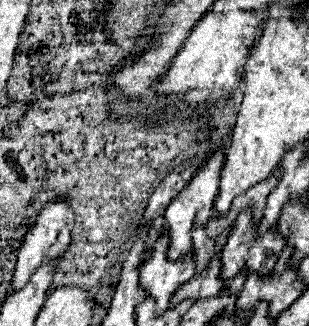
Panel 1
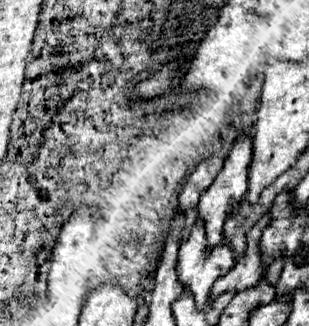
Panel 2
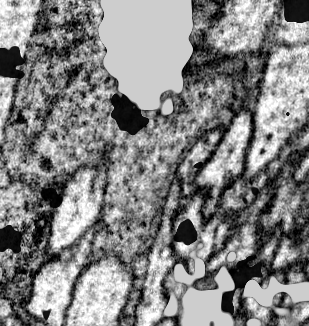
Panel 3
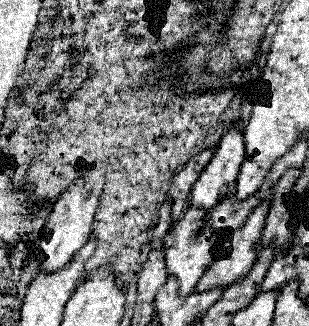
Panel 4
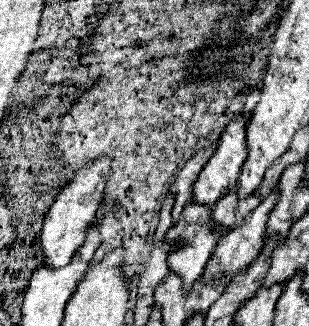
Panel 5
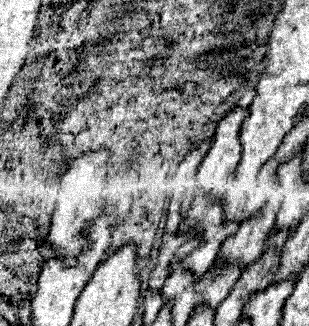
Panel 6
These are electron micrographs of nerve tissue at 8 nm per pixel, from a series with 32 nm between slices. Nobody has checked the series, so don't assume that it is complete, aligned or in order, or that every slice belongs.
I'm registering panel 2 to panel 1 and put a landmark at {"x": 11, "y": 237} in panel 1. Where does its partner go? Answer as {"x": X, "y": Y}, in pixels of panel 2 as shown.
{"x": 38, "y": 257}

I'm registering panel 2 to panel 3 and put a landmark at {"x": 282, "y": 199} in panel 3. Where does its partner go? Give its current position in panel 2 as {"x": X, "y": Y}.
{"x": 287, "y": 217}

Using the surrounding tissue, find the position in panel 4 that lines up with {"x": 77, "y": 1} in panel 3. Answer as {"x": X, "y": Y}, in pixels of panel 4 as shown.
{"x": 67, "y": 25}

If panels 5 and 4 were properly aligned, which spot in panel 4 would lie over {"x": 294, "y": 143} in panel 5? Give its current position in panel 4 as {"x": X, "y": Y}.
{"x": 294, "y": 143}

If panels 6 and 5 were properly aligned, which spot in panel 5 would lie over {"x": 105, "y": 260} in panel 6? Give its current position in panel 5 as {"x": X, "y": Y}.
{"x": 98, "y": 260}

